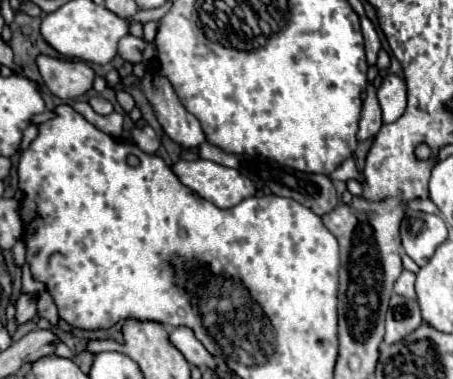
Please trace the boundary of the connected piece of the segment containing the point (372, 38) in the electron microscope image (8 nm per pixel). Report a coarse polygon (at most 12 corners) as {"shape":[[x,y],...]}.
{"shape":[[360,20],[369,66],[377,62],[381,42],[374,24]]}

